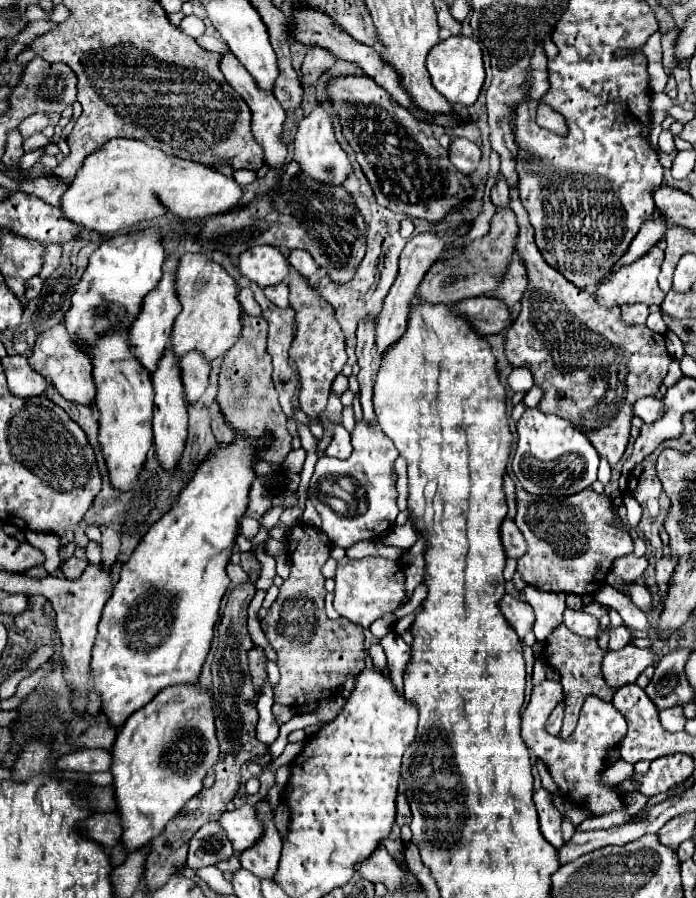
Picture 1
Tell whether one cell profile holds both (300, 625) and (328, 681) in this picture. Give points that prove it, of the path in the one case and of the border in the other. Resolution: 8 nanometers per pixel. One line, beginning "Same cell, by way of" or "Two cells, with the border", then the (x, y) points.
Same cell, by way of (316, 678)

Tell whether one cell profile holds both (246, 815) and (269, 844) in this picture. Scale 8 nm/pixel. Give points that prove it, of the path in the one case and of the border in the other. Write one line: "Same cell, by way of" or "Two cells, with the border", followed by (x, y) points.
Two cells, with the border (239, 856), (240, 853), (243, 853), (246, 849), (251, 849), (264, 836), (266, 823), (263, 822), (262, 817)

